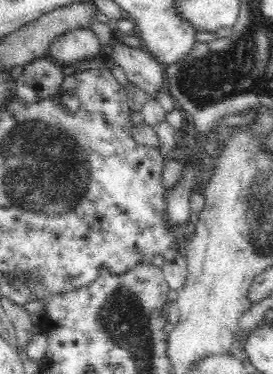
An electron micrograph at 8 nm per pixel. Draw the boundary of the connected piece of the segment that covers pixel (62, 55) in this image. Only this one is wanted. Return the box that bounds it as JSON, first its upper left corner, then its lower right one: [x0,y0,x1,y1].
[47,27,104,66]

